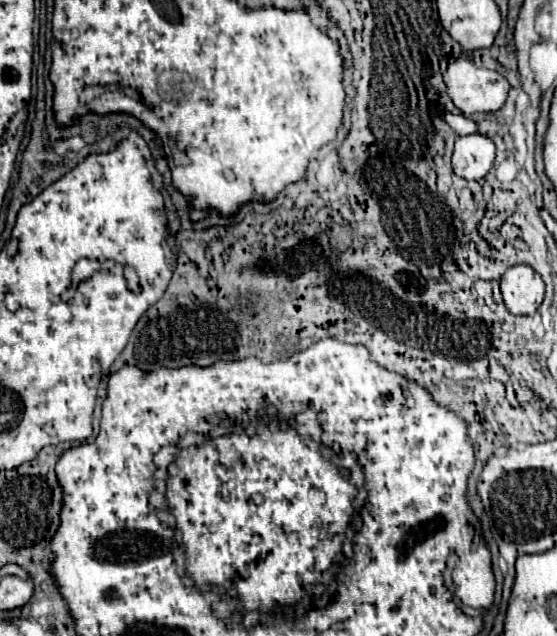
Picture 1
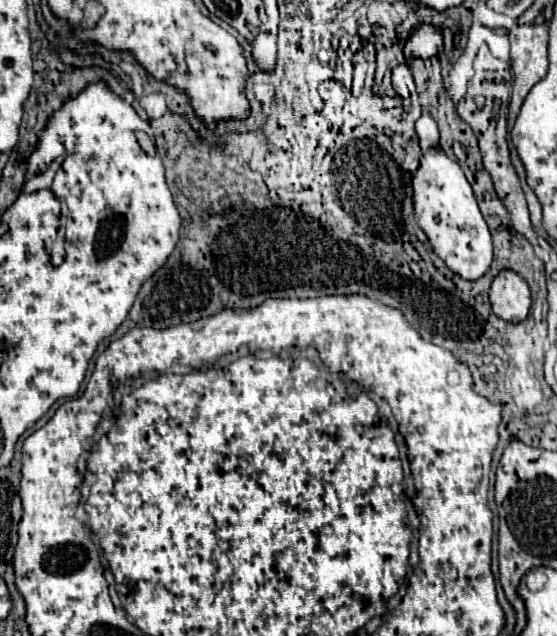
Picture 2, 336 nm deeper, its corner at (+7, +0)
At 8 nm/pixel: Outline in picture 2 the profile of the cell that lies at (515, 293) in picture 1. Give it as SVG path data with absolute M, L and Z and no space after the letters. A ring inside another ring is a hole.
M501 270L491 284L491 308L507 322L521 322L531 308L531 292L527 282L513 270Z

